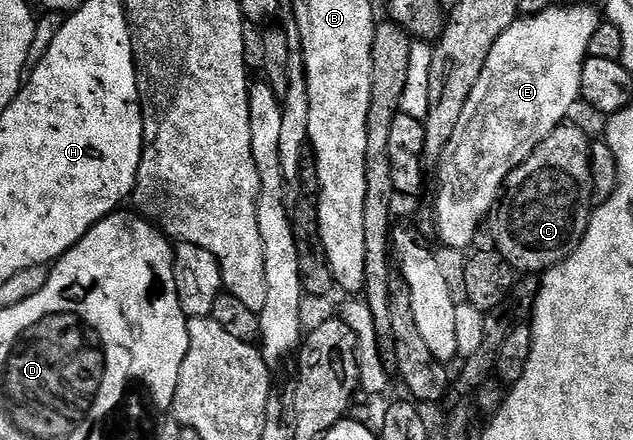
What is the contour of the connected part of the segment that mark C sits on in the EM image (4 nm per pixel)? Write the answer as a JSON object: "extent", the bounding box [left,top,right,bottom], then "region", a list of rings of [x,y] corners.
{"extent":[488,122,592,274],"region":[[[571,122],[558,125],[548,138],[539,142],[533,154],[512,174],[500,189],[498,203],[494,205],[489,217],[488,228],[494,235],[493,247],[507,260],[518,274],[544,274],[549,268],[562,264],[576,250],[588,230],[592,211],[590,199],[590,146],[591,137],[586,137],[582,128]]]}

